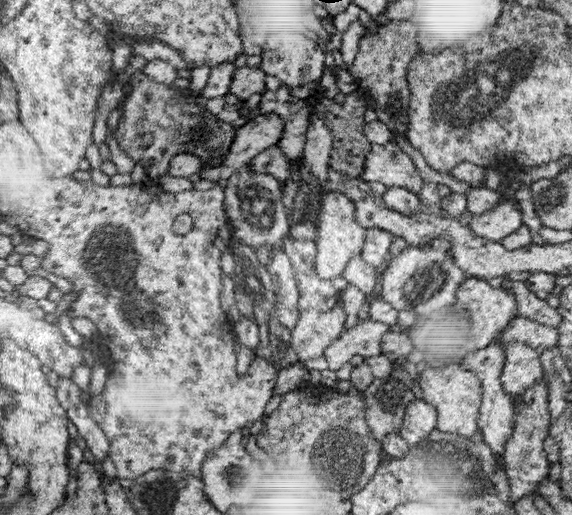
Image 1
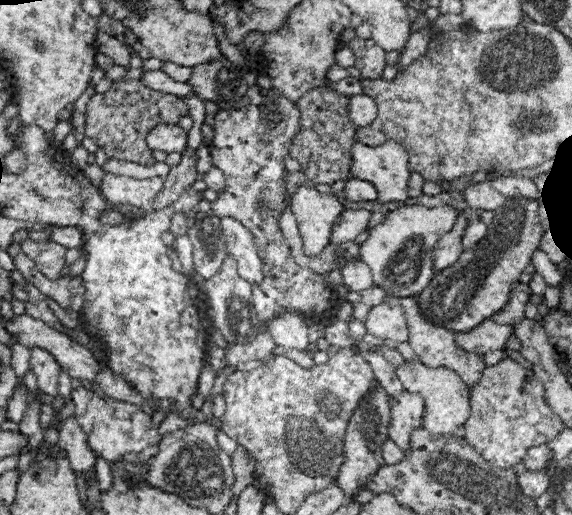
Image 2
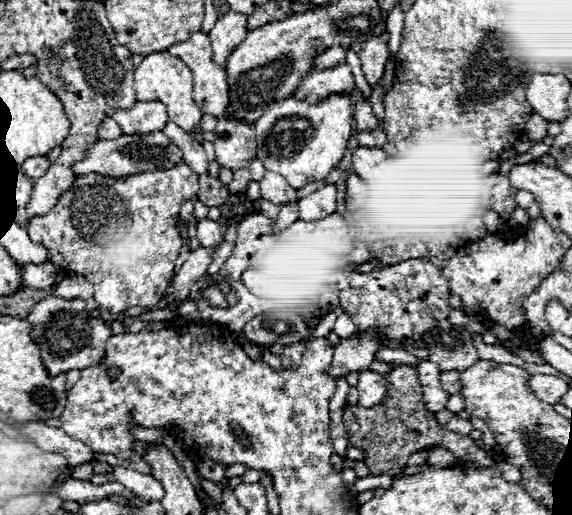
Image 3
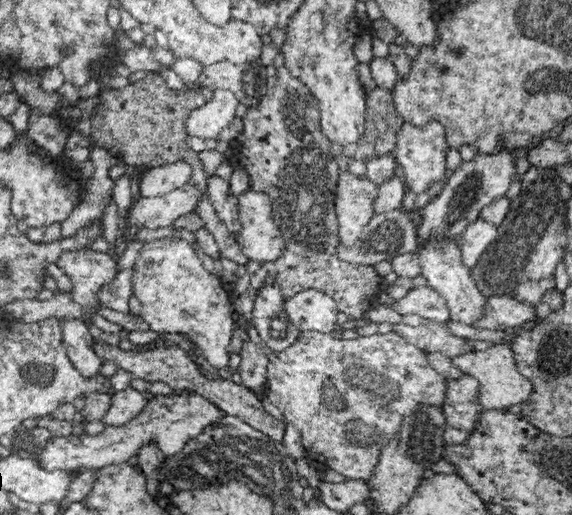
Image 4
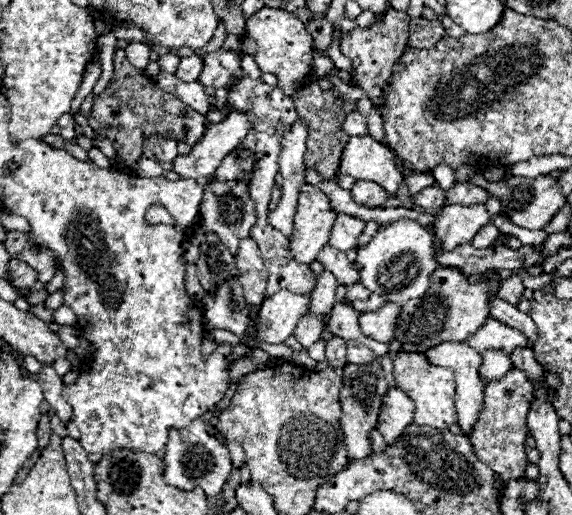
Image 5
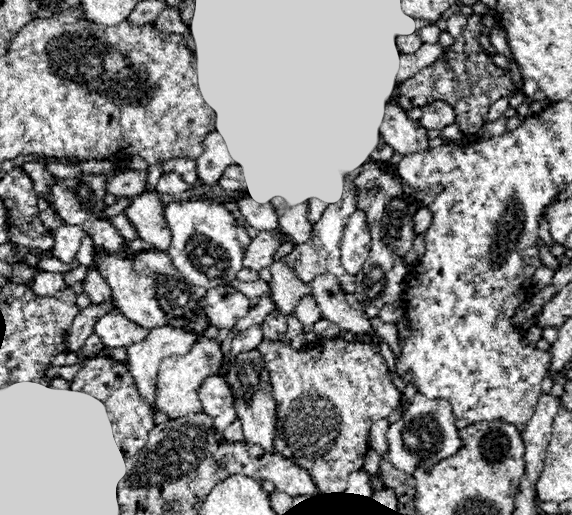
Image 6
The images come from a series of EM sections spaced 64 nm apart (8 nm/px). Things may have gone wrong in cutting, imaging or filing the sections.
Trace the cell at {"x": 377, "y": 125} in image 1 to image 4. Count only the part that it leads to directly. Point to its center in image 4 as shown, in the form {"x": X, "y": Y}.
{"x": 383, "y": 71}

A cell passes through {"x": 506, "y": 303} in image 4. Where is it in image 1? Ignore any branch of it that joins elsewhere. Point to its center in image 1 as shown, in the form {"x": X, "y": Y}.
{"x": 536, "y": 336}

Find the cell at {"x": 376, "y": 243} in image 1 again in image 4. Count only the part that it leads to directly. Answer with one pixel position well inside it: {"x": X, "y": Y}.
{"x": 391, "y": 195}

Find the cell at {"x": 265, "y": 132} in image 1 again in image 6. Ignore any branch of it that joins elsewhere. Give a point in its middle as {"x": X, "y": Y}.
{"x": 404, "y": 135}

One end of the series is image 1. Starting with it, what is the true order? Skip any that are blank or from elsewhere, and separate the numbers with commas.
1, 5, 6, 3, 2, 4

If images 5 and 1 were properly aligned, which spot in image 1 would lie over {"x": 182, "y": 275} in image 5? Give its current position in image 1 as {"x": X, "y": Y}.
{"x": 215, "y": 287}

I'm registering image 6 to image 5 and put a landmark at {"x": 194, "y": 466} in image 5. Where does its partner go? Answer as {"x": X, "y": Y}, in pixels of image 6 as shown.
{"x": 425, "y": 438}

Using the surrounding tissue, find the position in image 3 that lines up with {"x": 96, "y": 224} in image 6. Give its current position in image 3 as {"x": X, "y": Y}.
{"x": 339, "y": 25}

